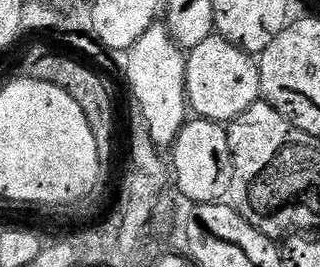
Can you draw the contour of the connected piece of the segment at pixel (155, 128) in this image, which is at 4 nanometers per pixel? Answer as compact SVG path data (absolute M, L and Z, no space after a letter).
M157 23L128 50L126 60L128 62L124 65L124 73L128 76L128 89L136 100L133 101L135 108L140 109L142 115L146 115L146 123L156 146L171 147L190 117L186 95L188 59L185 50L168 34L167 24Z

